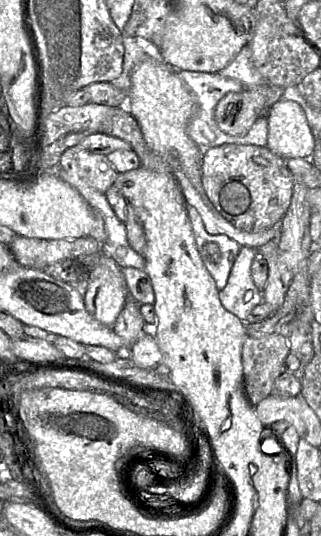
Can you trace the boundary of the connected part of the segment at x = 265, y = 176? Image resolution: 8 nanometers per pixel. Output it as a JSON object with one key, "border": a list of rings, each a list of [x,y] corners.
{"border":[[[223,144],[209,148],[202,158],[204,191],[215,210],[235,228],[250,233],[263,231],[281,221],[291,202],[295,177],[286,160],[267,147],[251,144]]]}

